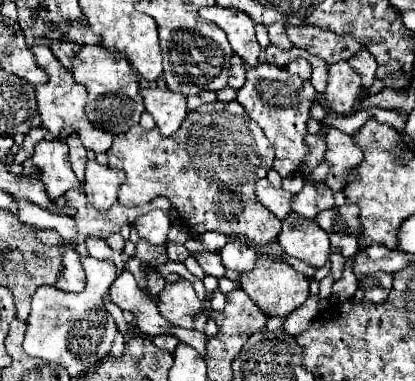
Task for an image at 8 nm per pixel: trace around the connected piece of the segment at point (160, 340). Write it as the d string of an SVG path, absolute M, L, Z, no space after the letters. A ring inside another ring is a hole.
M160 335L160 337L154 337L152 341L154 341L154 345L156 345L158 349L168 351L168 353L174 353L176 347L180 345L180 341L178 341L176 337L172 337L172 335Z

